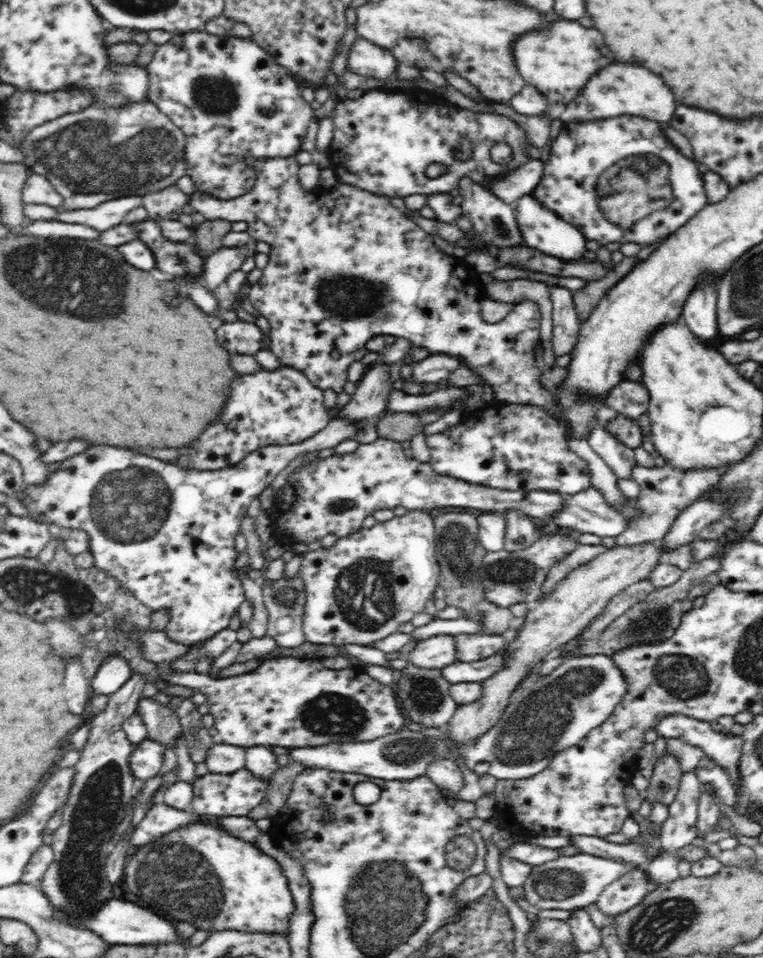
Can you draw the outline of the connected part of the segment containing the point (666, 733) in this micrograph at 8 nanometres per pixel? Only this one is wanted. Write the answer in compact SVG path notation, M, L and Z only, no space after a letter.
M668 714L660 718L656 732L665 738L682 739L704 751L705 757L719 764L738 788L738 764L742 756L742 737L716 730L711 723L683 714Z

